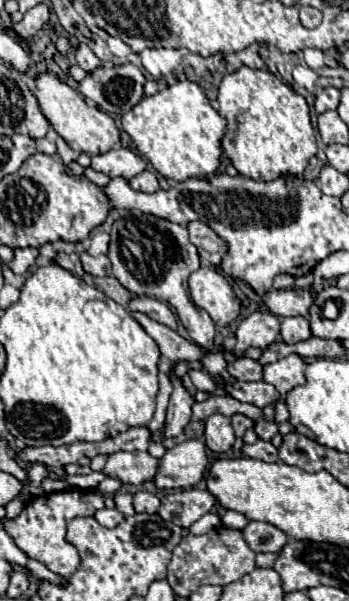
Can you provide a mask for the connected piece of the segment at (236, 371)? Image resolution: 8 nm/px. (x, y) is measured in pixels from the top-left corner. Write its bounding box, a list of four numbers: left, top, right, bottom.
[227,358,263,382]

